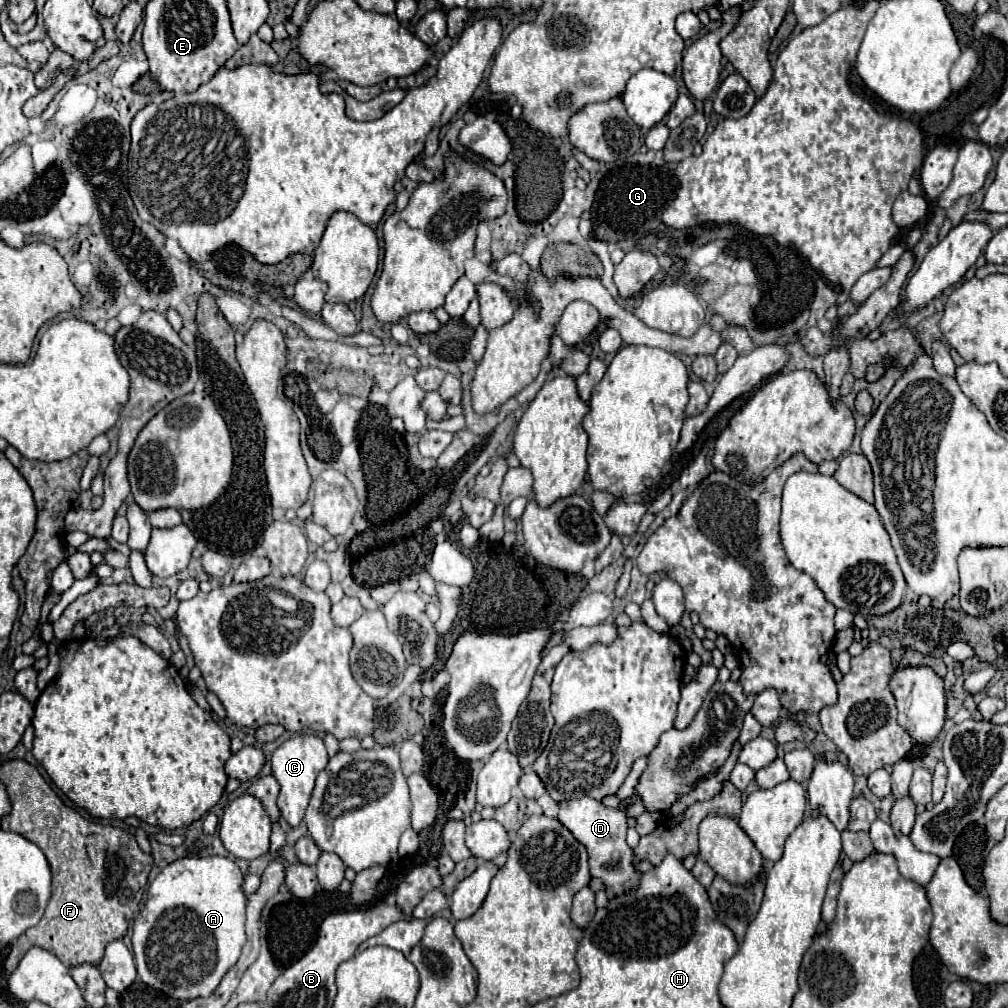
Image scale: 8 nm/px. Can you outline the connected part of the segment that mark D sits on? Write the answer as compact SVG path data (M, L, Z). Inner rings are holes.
M592 797L570 799L558 803L556 819L588 849L590 857L590 875L600 877L608 893L620 895L628 889L636 889L640 875L634 871L632 863L632 849L626 843L626 829L628 829L628 807L632 805L634 797L626 797L620 801L618 807L606 807L602 801Z

